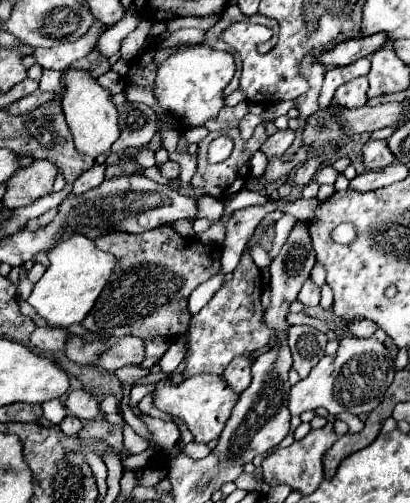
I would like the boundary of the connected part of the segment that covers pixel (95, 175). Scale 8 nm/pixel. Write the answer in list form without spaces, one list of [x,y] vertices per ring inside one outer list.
[[[105,164],[93,166],[85,174],[81,174],[73,184],[73,194],[83,194],[83,192],[89,192],[89,190],[97,188],[105,178],[105,168],[107,168]]]

